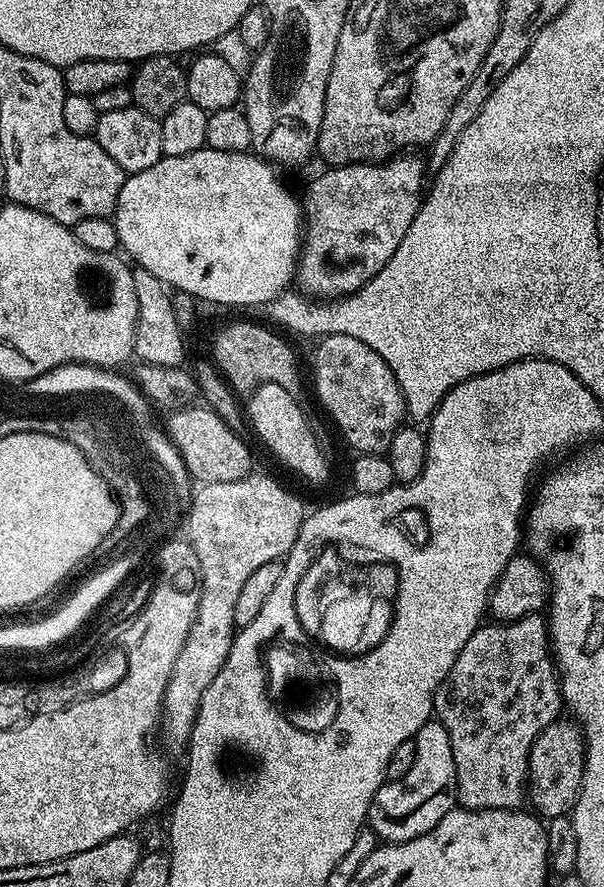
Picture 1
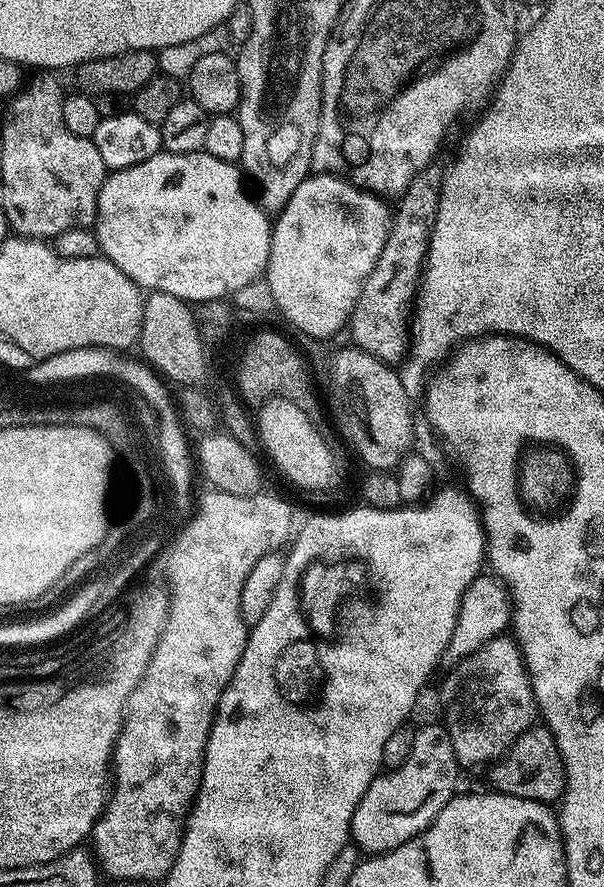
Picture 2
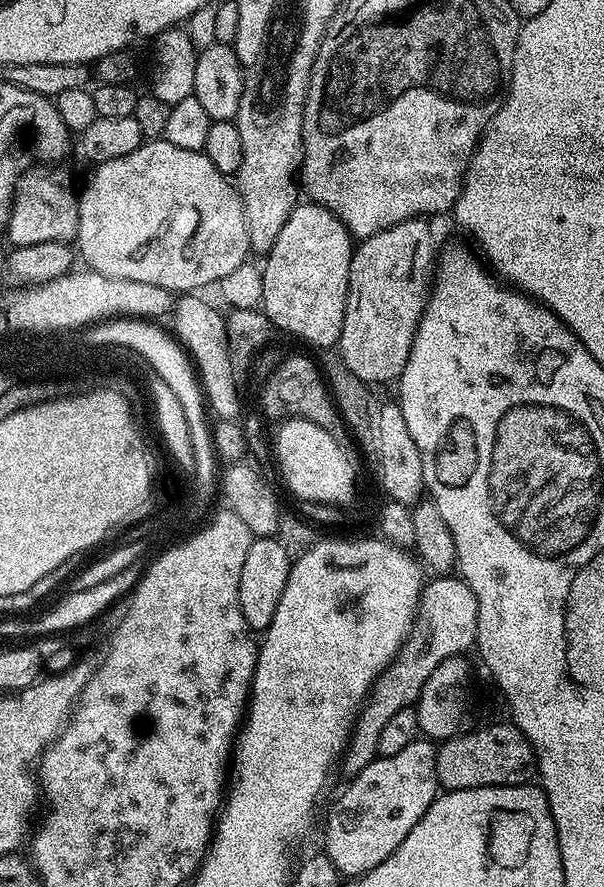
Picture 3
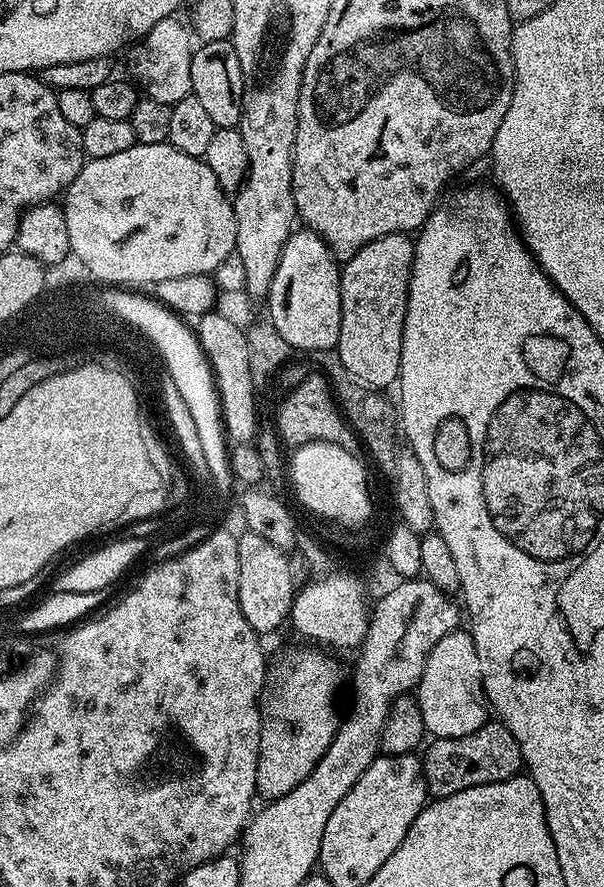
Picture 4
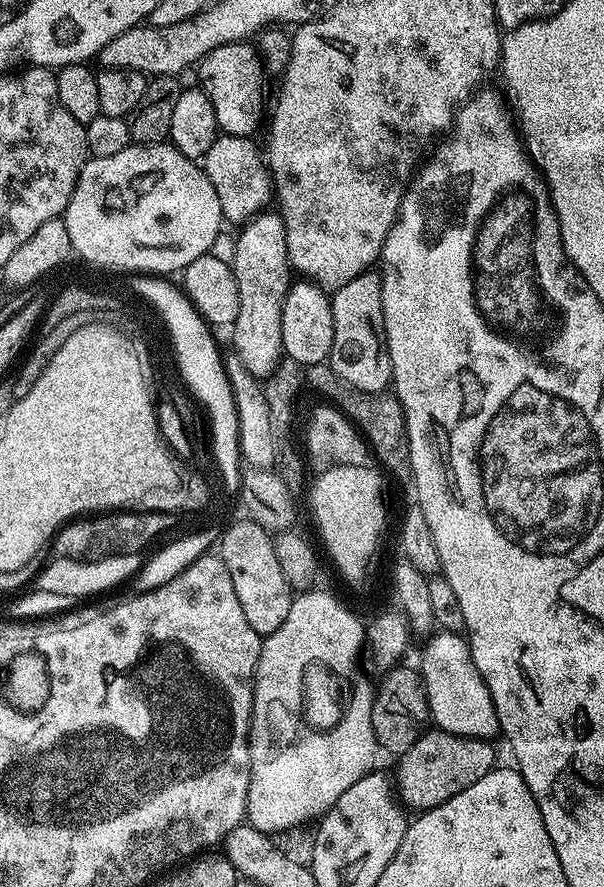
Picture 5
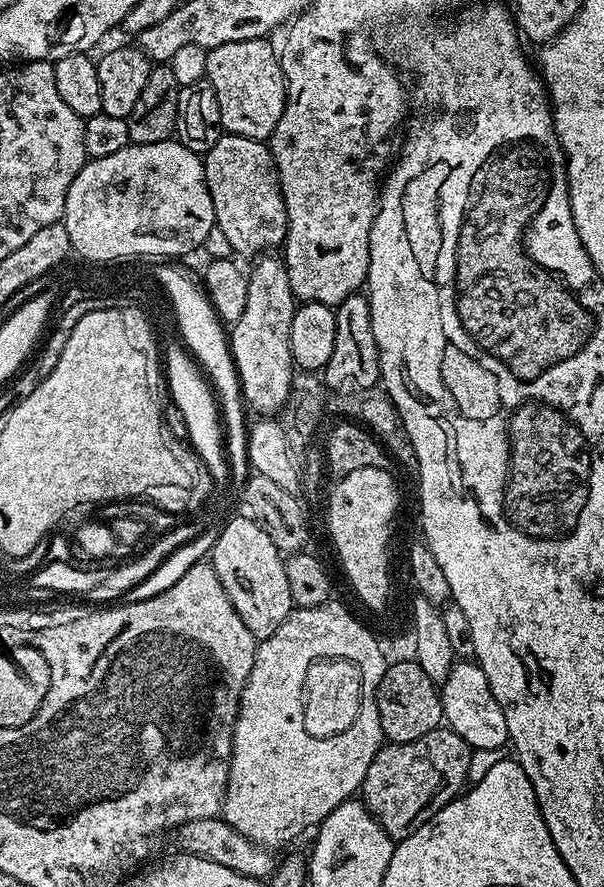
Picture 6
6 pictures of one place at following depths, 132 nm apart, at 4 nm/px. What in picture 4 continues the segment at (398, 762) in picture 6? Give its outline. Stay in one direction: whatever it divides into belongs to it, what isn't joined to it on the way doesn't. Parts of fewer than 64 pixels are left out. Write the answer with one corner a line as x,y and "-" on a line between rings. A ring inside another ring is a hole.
499,722
483,724
478,730
474,730
474,734
462,734
462,738
436,738
431,742
432,745
429,743
423,749
422,763
424,781
428,787
428,795
432,798
458,794
462,790
470,790
470,786
502,782
521,775
524,768
522,750
514,734

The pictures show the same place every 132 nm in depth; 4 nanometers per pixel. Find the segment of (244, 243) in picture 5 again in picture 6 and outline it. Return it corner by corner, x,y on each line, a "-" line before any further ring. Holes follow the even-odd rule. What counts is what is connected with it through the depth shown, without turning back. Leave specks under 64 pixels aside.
261,255
253,264
256,265
248,272
246,310
242,310
242,318
238,318
238,322
231,325
230,347
236,363
236,373
240,376
240,390
247,407
257,408
260,414
276,414
276,411
279,413
285,407
291,393
294,365
290,350
290,322
294,322
298,301
290,290
290,274
279,255

